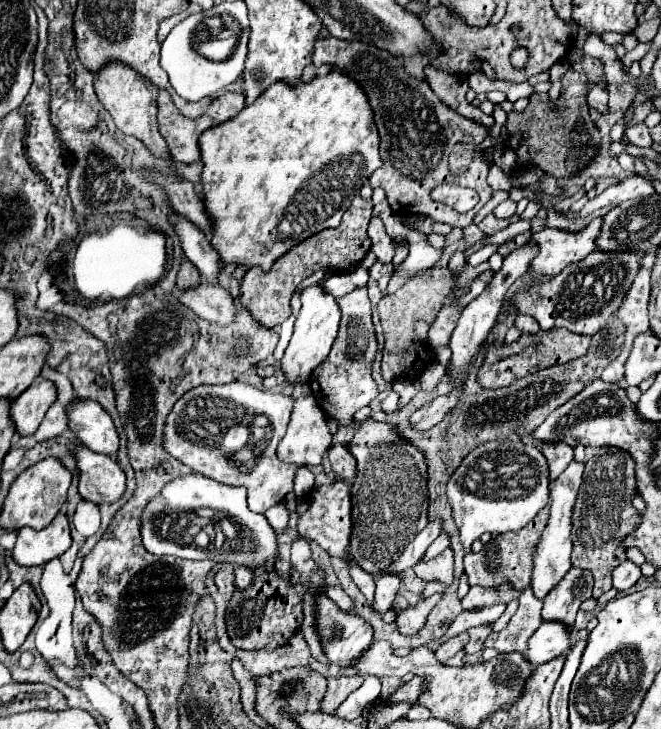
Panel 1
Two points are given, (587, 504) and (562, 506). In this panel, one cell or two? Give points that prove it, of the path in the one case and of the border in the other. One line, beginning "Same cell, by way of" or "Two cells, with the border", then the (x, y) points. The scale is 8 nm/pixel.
Two cells, with the border (573, 566), (573, 543), (571, 538), (572, 517), (573, 510), (578, 498), (578, 493), (583, 483), (583, 472), (585, 469), (585, 462)

